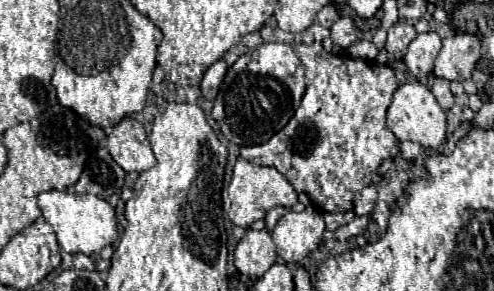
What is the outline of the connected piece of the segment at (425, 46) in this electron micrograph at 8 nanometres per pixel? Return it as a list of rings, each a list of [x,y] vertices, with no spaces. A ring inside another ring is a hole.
[[[437,32],[419,34],[411,44],[403,58],[409,74],[419,82],[425,82],[433,72],[433,62],[441,50],[441,38]]]

